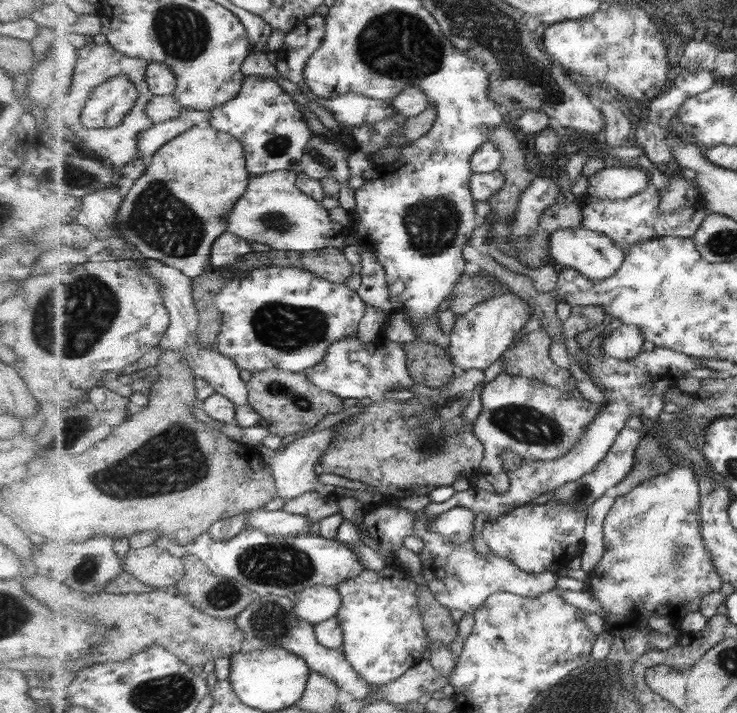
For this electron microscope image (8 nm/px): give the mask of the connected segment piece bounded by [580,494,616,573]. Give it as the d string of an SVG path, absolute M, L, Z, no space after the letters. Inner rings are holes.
M606 494L598 498L589 507L588 522L584 536L584 547L581 550L582 570L591 573L597 564L600 564L603 554L605 554L605 537L603 528L607 514L611 512L612 505L615 504L615 496Z

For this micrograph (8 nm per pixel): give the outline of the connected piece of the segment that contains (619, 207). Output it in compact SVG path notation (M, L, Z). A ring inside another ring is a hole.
M649 184L649 189L645 194L628 199L599 199L586 194L581 199L584 216L582 225L589 230L595 230L595 232L601 232L601 234L613 238L613 242L617 242L617 246L621 246L625 254L629 254L635 244L653 240L659 236L693 238L707 216L705 208L693 206L663 213L663 211L659 211L659 202L661 202L660 191L652 184Z

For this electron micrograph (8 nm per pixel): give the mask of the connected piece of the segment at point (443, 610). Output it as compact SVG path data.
M428 586L419 587L419 608L422 610L423 625L433 641L449 647L459 636L457 620L451 616L451 609L443 606Z

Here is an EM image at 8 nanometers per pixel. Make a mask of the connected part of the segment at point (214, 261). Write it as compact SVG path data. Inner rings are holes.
M231 231L221 234L212 246L210 261L212 268L223 268L229 264L239 262L241 258L249 256L253 252L251 241L239 237Z

